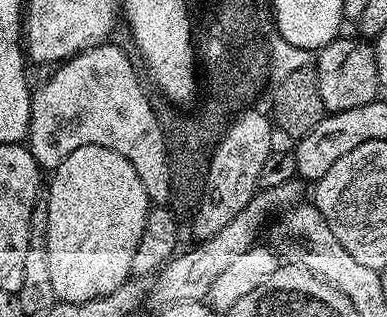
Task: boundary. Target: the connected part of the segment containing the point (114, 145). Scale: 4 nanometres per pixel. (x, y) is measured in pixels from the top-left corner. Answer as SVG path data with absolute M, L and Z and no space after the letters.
M106 42L64 61L54 72L46 84L36 85L29 97L27 147L42 169L55 170L79 146L103 146L135 166L154 205L168 205L169 151L154 101L149 101L128 54Z

